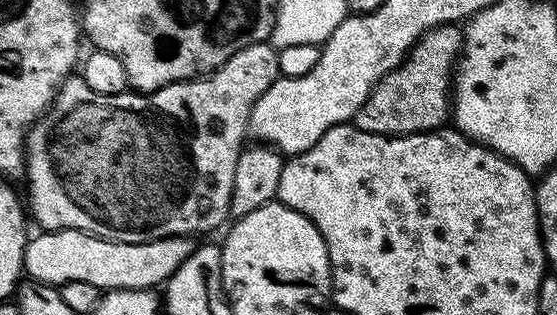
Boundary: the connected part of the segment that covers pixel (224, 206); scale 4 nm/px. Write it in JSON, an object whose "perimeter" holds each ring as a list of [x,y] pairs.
{"perimeter":[[[269,41],[257,42],[251,46],[245,46],[240,52],[236,52],[221,68],[215,70],[212,74],[207,74],[201,78],[196,78],[188,82],[173,82],[171,86],[165,86],[153,92],[123,92],[120,94],[101,94],[100,92],[92,92],[92,88],[86,86],[86,81],[81,76],[71,76],[58,87],[58,92],[54,96],[53,102],[46,110],[42,117],[35,120],[33,126],[26,131],[26,140],[24,143],[24,175],[26,174],[26,190],[30,193],[30,206],[28,202],[28,214],[31,219],[34,218],[39,222],[43,231],[48,230],[79,230],[85,234],[95,234],[97,238],[107,238],[113,242],[127,242],[128,244],[140,244],[141,242],[151,242],[152,240],[160,240],[161,238],[171,238],[177,234],[185,234],[187,236],[199,236],[198,234],[206,234],[209,230],[214,230],[221,224],[230,214],[230,197],[232,196],[232,176],[236,176],[236,160],[238,153],[244,149],[244,141],[248,134],[248,123],[250,120],[250,110],[256,104],[256,100],[260,98],[263,92],[269,88],[280,76],[278,66],[279,51],[271,45]]]}

